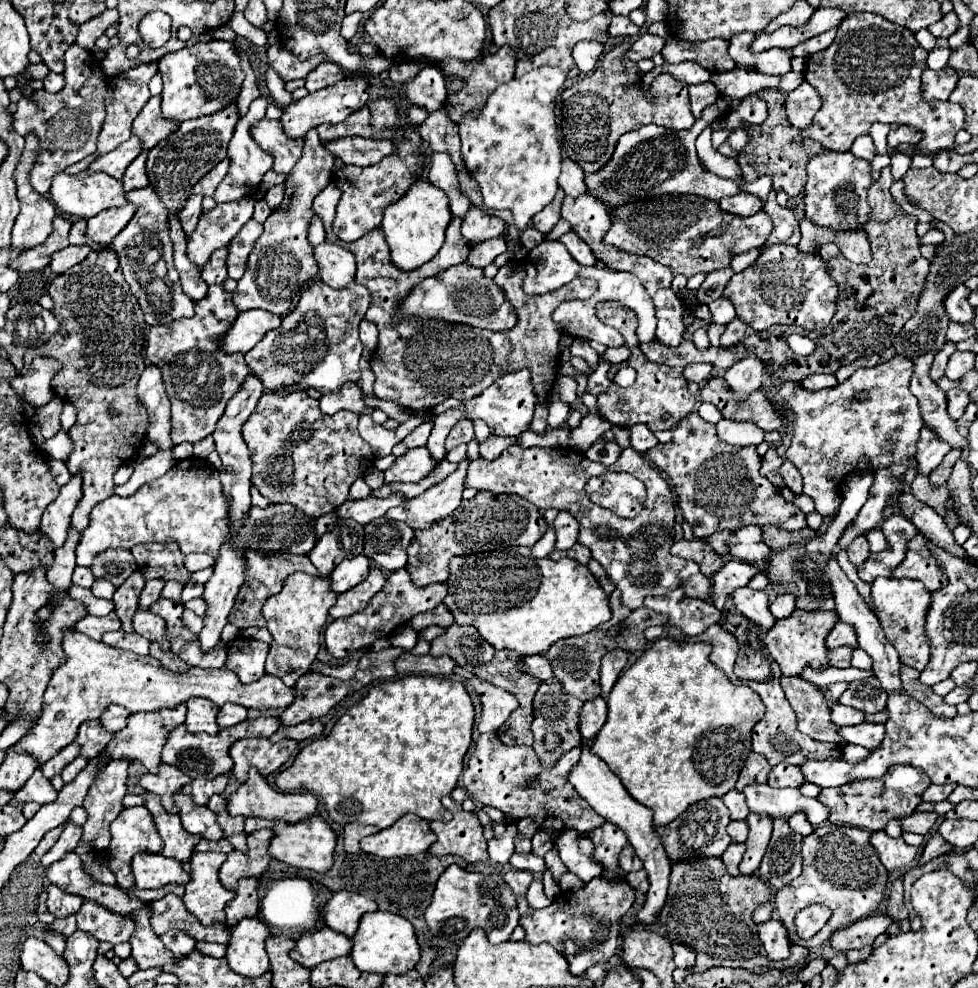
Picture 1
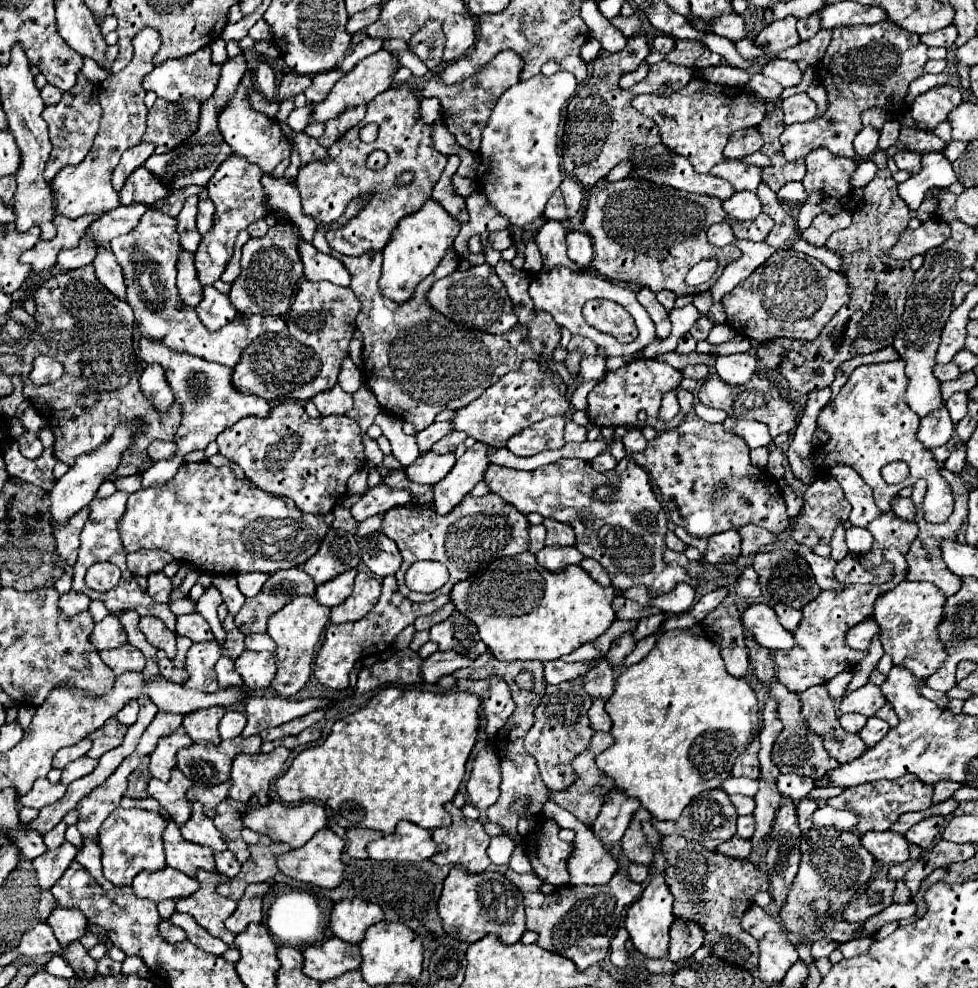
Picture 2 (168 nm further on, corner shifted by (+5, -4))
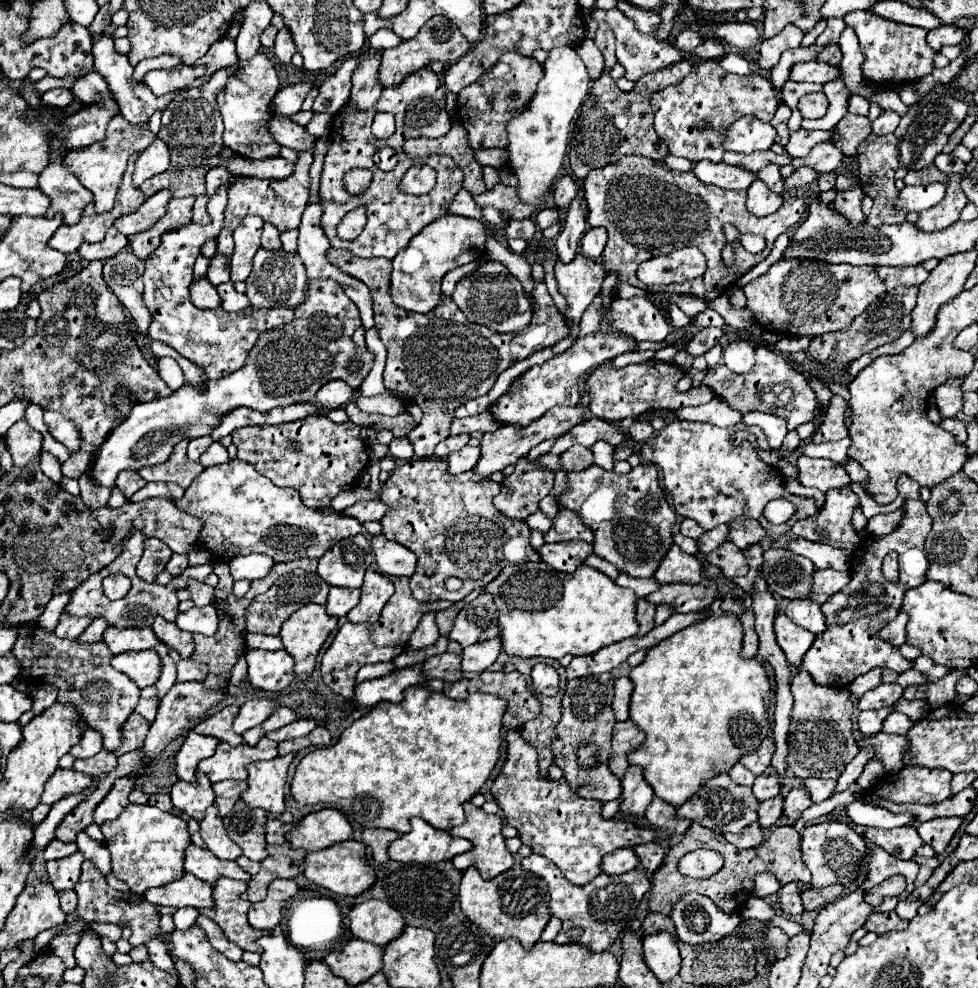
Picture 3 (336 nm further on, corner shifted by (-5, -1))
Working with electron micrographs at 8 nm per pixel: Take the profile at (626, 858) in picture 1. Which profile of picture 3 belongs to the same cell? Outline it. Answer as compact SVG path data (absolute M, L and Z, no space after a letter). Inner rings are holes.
M654 797L654 801L646 809L646 823L654 831L658 831L658 833L662 833L666 837L682 835L690 827L690 821L688 819L676 819L674 813L676 813L676 809L672 805L668 805L662 799Z

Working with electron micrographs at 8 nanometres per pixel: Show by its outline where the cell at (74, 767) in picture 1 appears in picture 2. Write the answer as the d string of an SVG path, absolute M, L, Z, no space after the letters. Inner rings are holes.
M88 756L74 760L72 764L68 764L68 766L62 770L62 784L70 784L70 782L74 782L74 780L86 776L86 774L90 774L96 766L98 766L98 760L92 760L92 758L88 758Z

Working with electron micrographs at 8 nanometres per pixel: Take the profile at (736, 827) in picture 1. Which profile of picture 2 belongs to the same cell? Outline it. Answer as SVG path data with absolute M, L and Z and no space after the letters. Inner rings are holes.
M754 814L738 816L738 836L752 838L752 834L754 834Z

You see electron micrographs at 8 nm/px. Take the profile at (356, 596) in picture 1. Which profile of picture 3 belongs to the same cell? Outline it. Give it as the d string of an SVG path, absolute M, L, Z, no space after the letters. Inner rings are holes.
M368 569L360 589L362 589L360 603L354 609L350 609L346 617L352 623L374 623L378 621L386 601L392 597L394 585L386 575Z

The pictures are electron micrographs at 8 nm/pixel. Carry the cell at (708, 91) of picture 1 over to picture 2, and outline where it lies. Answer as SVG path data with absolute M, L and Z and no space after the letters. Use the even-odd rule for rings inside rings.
M694 78L670 98L640 94L632 100L632 106L640 114L652 118L658 124L662 144L672 152L688 158L698 172L710 172L712 166L724 160L722 150L734 130L758 126L766 116L766 102L750 98L744 88L730 88L702 78Z

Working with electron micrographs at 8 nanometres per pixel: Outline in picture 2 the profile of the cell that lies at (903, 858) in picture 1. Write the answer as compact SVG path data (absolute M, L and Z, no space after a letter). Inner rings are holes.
M892 830L886 832L866 832L862 836L862 846L882 864L900 864L908 860L908 846L910 842Z

